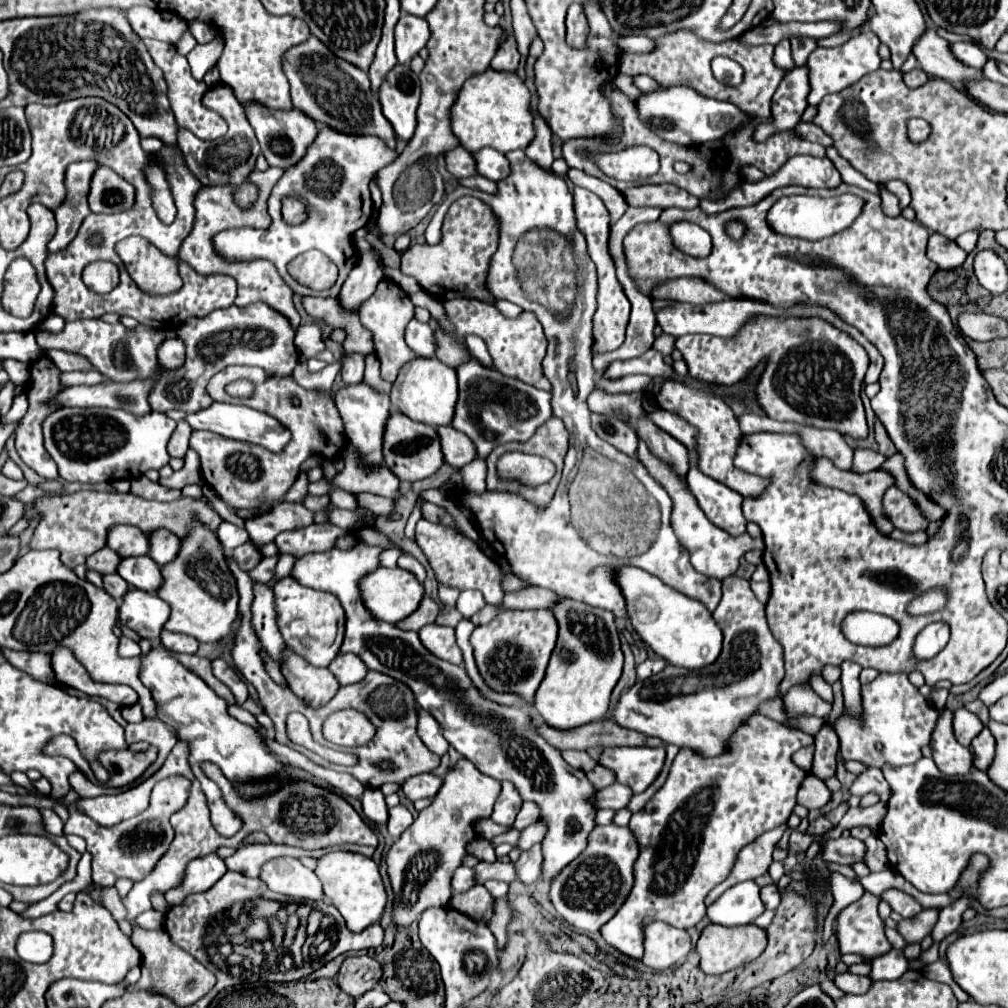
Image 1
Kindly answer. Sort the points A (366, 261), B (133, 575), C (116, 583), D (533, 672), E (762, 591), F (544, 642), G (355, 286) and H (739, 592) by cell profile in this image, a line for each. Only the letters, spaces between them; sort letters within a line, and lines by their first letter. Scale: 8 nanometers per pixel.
A G
B
C
D F
E
H

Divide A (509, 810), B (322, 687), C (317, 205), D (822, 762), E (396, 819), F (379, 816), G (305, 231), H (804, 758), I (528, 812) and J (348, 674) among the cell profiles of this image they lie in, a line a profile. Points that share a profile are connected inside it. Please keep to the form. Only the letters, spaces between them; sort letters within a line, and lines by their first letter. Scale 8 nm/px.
A
B
C G
D
E
F
H
I
J

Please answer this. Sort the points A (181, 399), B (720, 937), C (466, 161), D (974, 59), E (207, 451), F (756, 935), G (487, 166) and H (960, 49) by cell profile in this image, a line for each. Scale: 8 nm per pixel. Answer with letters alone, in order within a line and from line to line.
A
B F
C
D H
E
G

